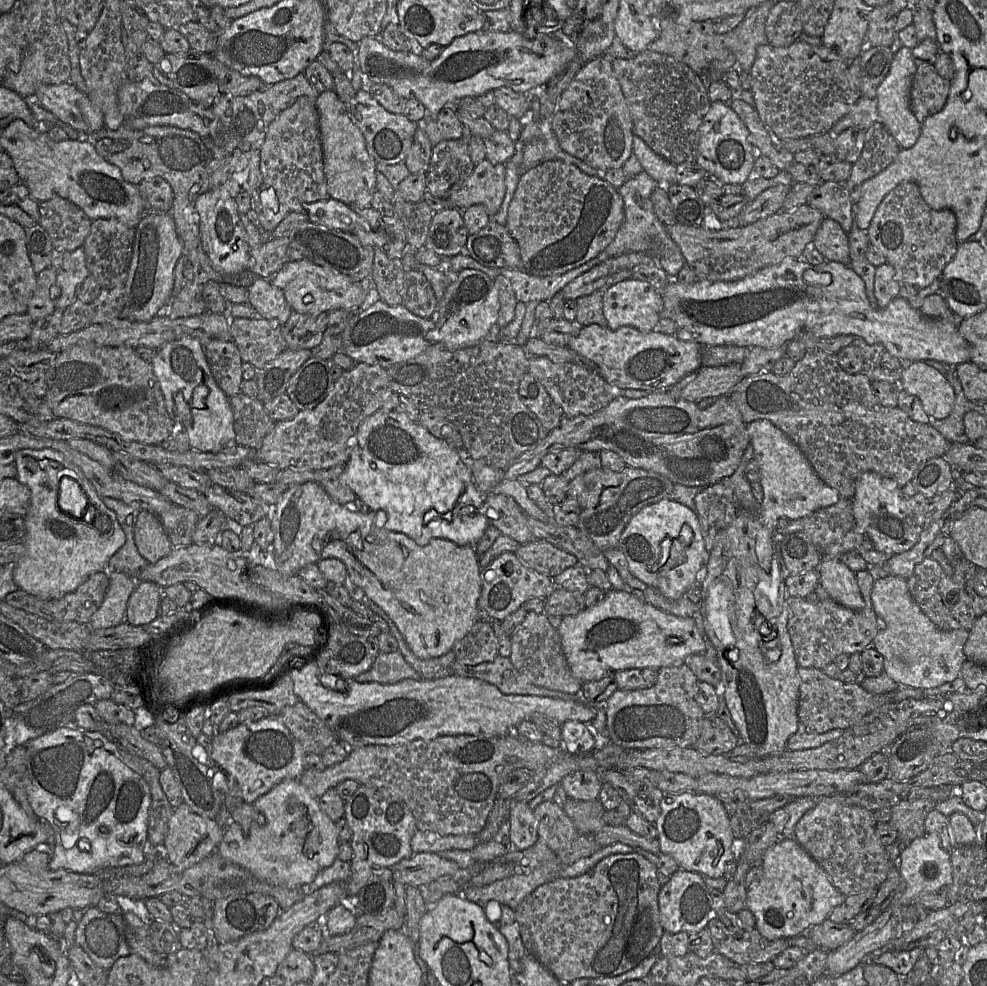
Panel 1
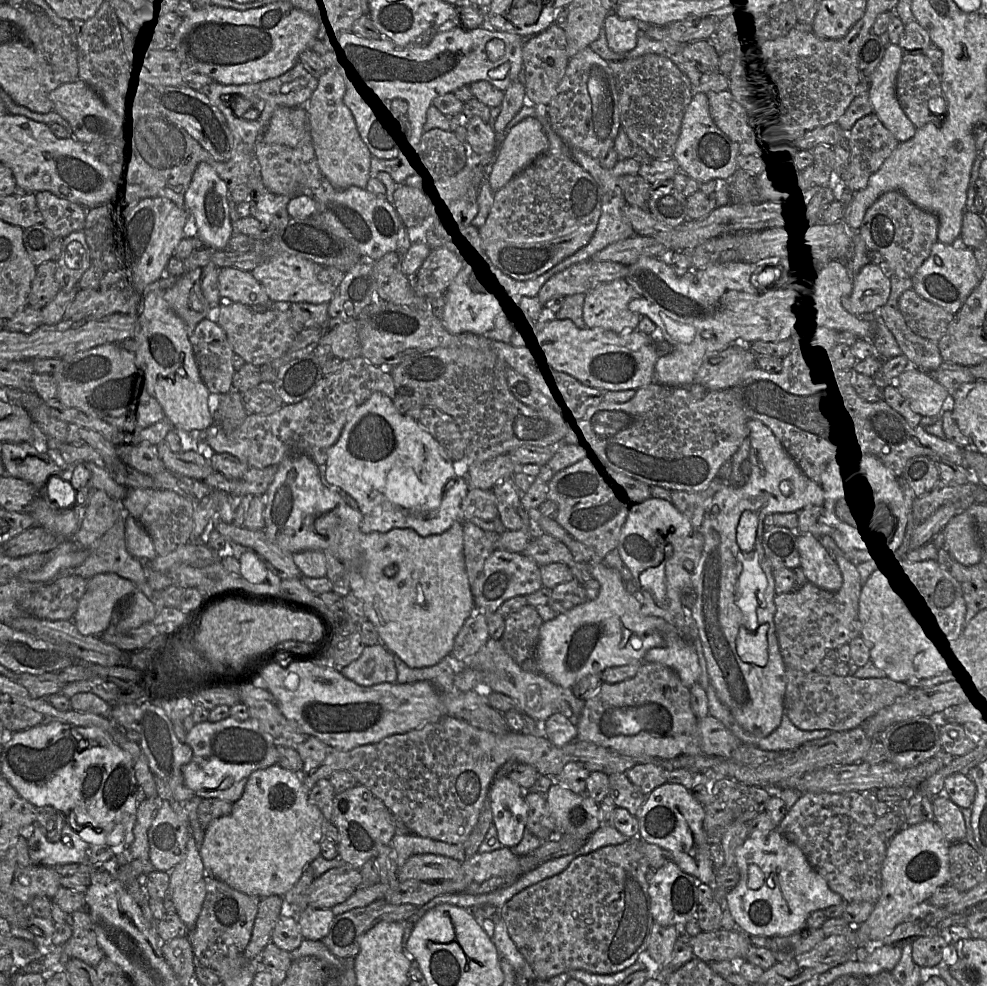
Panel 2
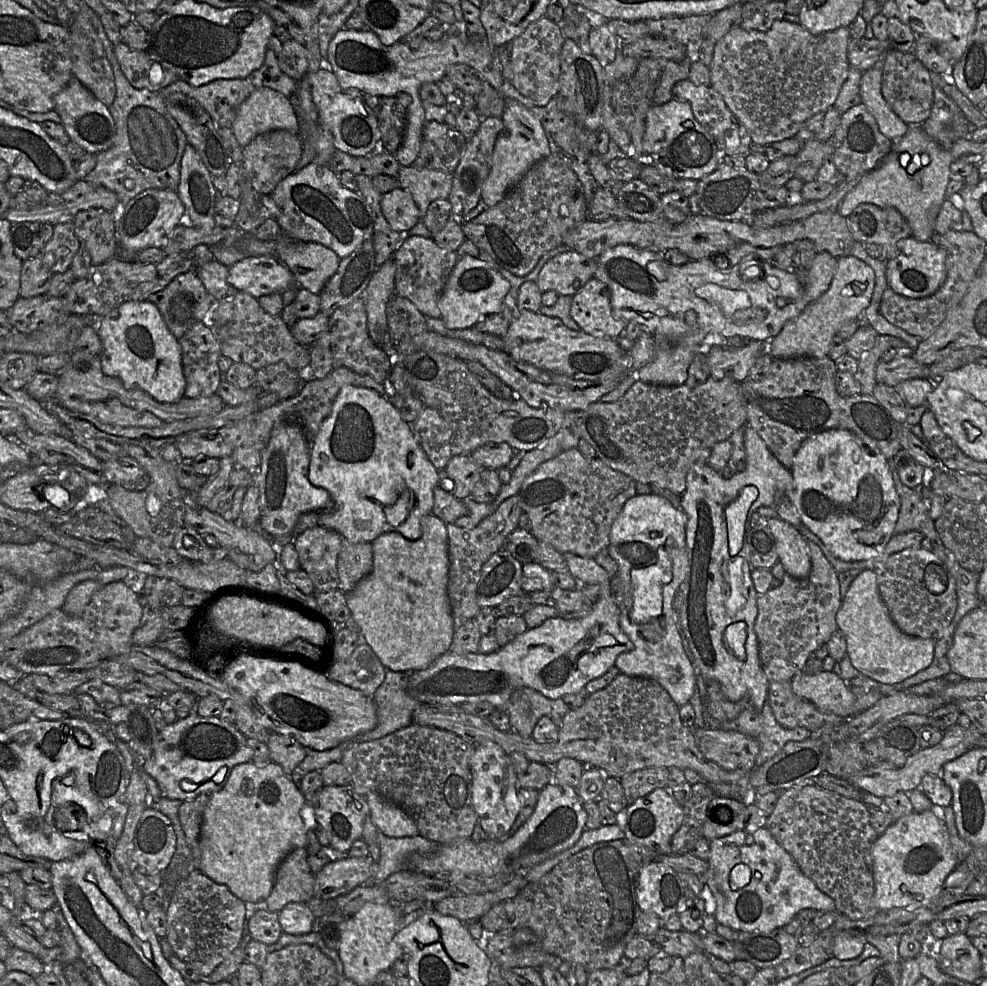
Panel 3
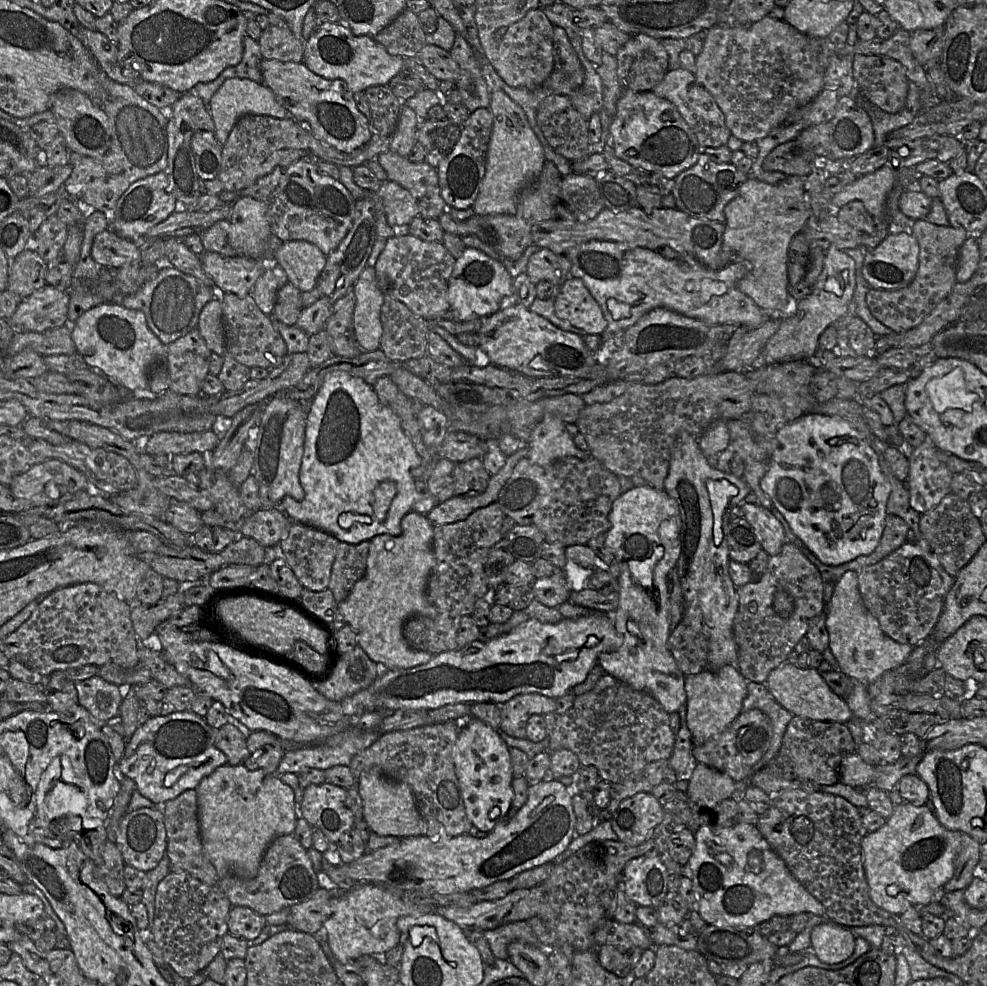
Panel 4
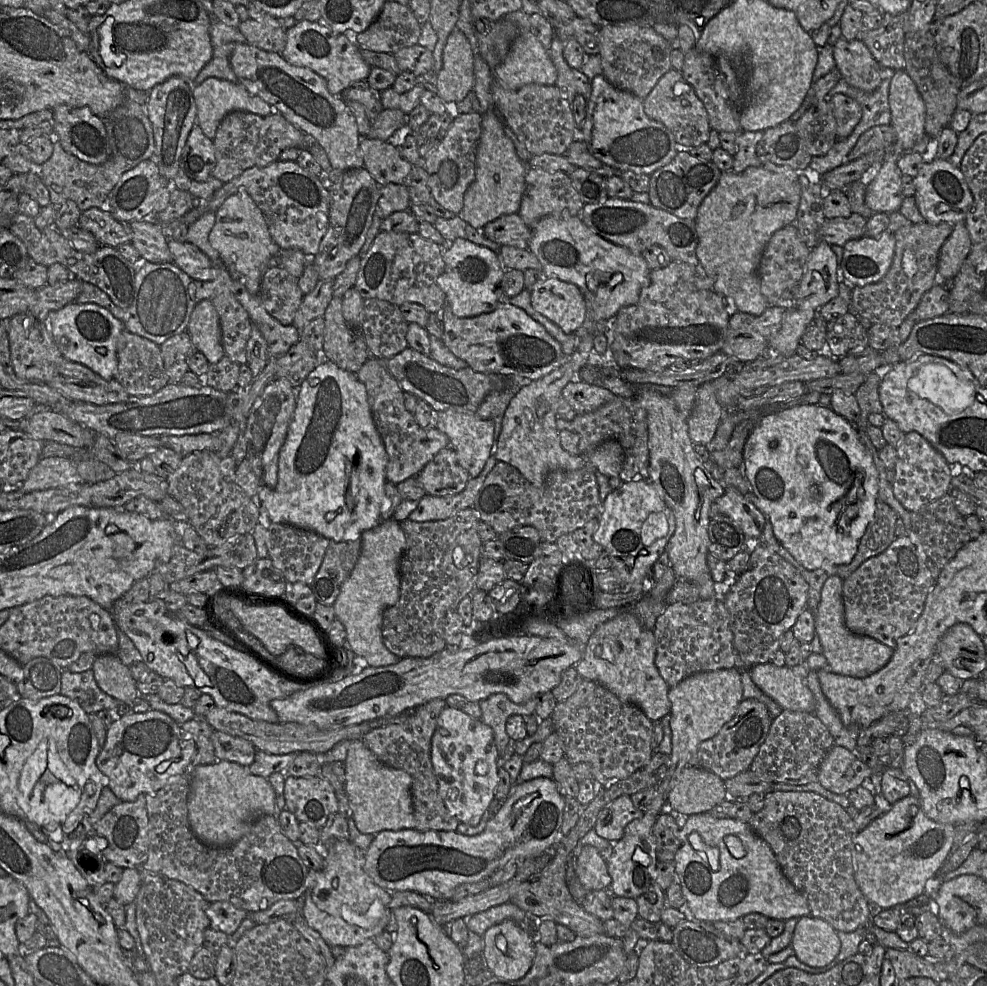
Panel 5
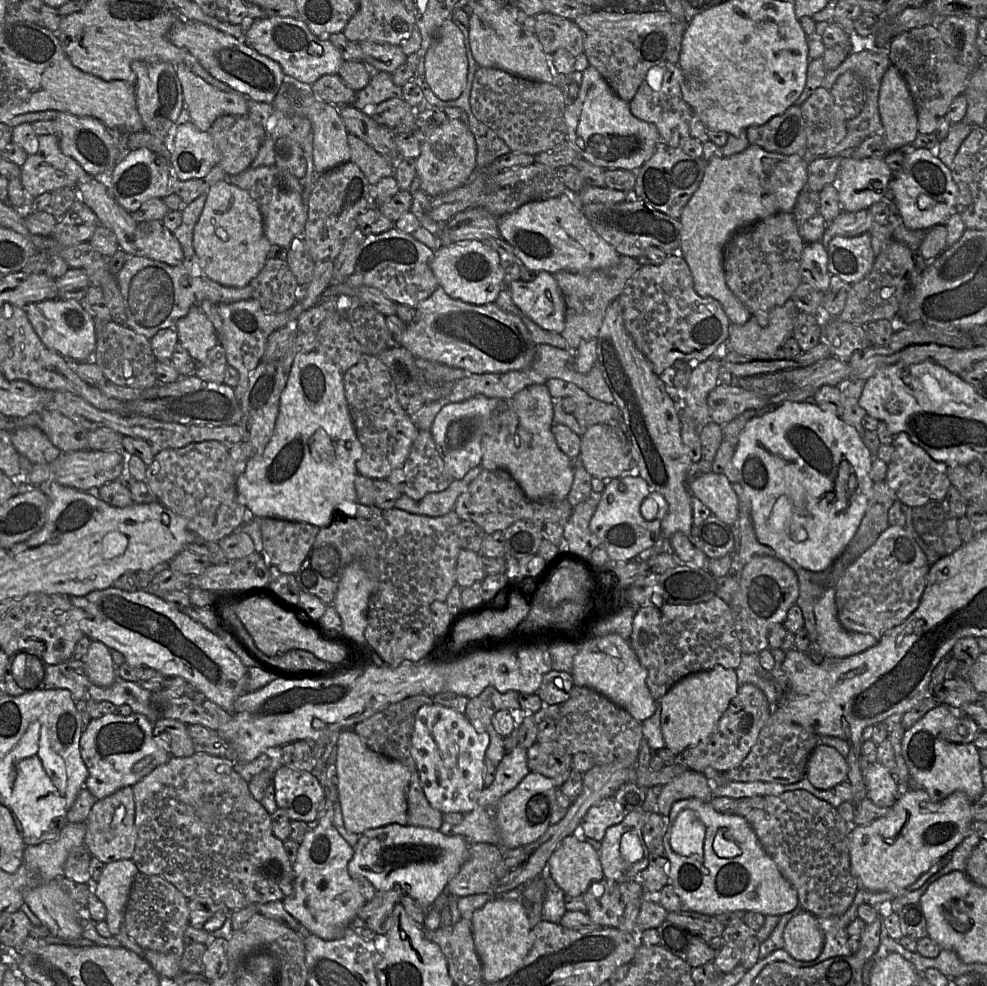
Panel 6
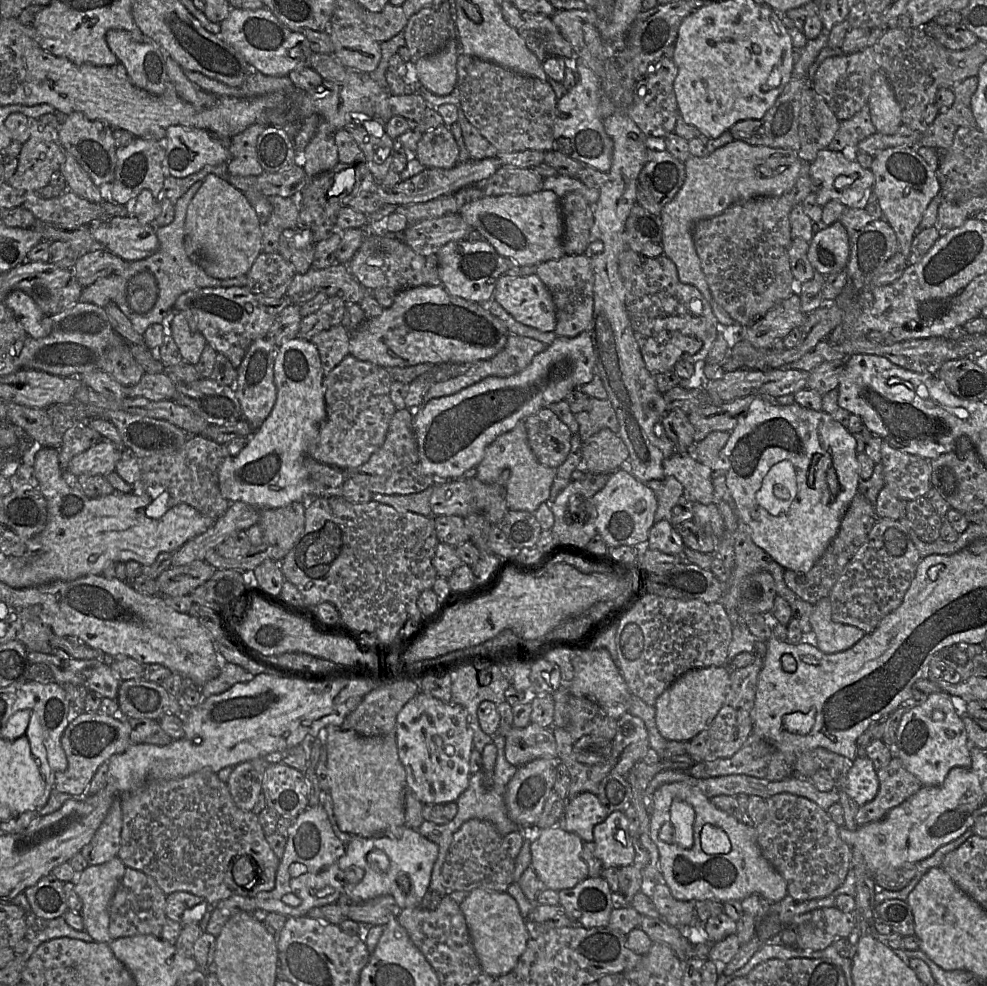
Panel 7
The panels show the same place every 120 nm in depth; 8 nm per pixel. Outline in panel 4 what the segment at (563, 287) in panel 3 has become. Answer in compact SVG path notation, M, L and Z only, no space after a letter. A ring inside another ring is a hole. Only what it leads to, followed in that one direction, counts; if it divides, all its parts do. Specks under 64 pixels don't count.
M541 248L530 256L525 274L534 285L540 281L548 281L559 287L572 278L571 262L565 255Z

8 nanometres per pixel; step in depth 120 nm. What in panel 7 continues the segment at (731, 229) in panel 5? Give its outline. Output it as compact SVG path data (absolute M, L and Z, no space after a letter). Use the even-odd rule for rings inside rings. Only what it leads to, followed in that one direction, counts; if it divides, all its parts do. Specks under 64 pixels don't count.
M732 141L704 157L692 156L685 162L685 181L675 197L667 203L659 216L662 221L663 255L677 267L679 280L696 287L711 304L719 323L738 324L712 297L701 262L696 252L692 229L702 219L717 216L730 206L756 197L781 196L795 185L802 161L798 152L789 148L753 146L742 141Z

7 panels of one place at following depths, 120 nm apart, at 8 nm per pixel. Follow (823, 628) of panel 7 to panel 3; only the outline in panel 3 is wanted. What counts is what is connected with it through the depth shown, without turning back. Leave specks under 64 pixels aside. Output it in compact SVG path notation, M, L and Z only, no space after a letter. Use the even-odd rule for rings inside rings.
M863 570L851 583L836 614L838 630L847 642L846 657L861 675L884 684L898 684L933 661L935 640L903 633L890 617L879 593L875 571Z

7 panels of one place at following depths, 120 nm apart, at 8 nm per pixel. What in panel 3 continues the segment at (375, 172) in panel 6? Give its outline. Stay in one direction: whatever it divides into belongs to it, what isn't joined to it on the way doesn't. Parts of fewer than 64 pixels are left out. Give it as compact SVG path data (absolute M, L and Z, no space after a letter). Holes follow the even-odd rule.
M401 166L397 179L400 187L411 194L417 205L419 221L426 214L431 202L448 199L452 187L452 173L426 167Z

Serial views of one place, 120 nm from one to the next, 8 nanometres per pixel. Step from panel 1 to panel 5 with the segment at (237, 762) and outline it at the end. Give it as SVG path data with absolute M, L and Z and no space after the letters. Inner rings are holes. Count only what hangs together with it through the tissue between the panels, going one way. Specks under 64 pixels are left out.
M150 710L145 713L129 713L120 717L118 720L112 722L112 724L107 728L107 735L104 745L101 747L100 753L96 758L96 765L99 770L106 776L107 787L114 793L114 795L121 802L133 802L140 795L145 795L149 793L154 793L163 788L168 781L175 776L189 775L193 768L193 752L194 752L194 742L192 740L187 740L187 734L182 730L180 724L175 722L170 716L163 712Z

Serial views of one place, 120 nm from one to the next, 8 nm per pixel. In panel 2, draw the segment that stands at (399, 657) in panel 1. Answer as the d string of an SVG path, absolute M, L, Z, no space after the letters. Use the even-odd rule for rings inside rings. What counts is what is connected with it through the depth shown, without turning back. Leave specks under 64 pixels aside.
M381 643L366 646L361 655L340 673L360 686L394 683L397 679L394 655Z

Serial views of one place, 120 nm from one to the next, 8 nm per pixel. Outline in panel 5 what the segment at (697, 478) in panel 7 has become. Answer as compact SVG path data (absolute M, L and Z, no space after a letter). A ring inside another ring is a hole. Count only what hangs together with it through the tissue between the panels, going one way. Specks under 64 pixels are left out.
M727 487L714 504L718 508L718 513L730 517L749 539L758 540L761 537L766 517L737 489Z

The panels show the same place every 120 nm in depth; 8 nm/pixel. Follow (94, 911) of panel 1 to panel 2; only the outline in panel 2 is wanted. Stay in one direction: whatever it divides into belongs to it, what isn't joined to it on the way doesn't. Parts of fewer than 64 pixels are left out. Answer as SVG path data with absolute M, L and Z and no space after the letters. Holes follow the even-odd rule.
M84 910L75 911L72 916L67 915L67 922L72 927L72 934L62 945L59 964L64 966L70 958L78 958L95 967L105 956L89 916Z

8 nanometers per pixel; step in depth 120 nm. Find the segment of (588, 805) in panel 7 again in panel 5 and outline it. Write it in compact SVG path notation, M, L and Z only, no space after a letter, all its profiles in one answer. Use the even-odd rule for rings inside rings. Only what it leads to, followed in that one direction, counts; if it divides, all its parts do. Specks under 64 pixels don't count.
M620 796L601 810L593 829L600 837L615 843L623 837L626 826L642 815L630 796Z

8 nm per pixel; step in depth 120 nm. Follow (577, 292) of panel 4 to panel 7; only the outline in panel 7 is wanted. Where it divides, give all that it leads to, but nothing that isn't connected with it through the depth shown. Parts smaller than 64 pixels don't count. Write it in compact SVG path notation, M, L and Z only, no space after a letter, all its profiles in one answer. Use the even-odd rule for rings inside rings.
M535 274L502 275L496 284L493 300L518 322L544 332L556 328L556 307L551 293Z

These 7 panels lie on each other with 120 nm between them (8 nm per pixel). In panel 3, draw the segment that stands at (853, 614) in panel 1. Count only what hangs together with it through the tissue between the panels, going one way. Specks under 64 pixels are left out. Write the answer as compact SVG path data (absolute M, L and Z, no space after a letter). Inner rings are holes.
M807 540L811 557L811 571L806 578L797 578L786 572L782 580L774 578L772 588L758 595L758 614L754 624L757 635L759 658L763 671L770 682L790 681L804 666L816 649L827 643L838 630L836 614L842 604L838 573L830 564L823 551L815 543Z

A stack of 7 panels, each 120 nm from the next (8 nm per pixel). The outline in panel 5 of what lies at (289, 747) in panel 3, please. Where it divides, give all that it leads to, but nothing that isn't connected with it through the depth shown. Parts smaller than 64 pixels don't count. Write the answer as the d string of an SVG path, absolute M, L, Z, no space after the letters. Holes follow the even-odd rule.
M214 730L212 734L214 754L217 760L226 760L242 766L250 766L258 749L248 740Z

